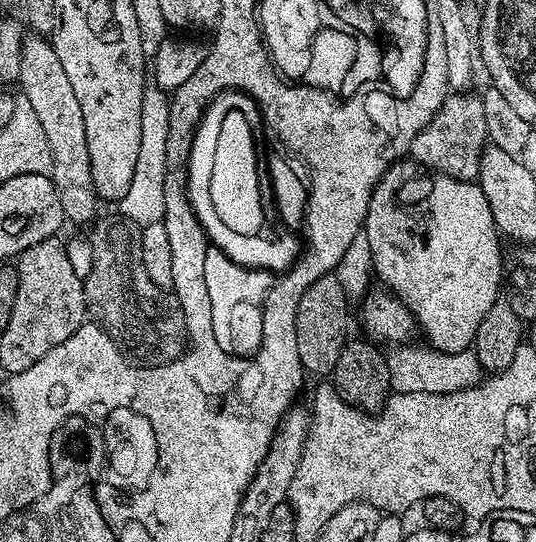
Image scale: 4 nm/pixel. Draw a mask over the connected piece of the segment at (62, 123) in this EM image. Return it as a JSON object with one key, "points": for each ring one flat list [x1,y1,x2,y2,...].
{"points":[[29,35,21,43,21,66,16,80,21,84,24,104,35,111,43,133,47,135,47,143,51,147,51,176,59,191,61,212,66,222,74,221,77,225,88,226,98,216,99,198,95,191,95,183,91,179,91,155,87,155,87,127,83,127,83,111,79,108,79,99,75,99,75,91,63,71,63,63,59,63,59,55,55,55,50,38,45,35]]}

